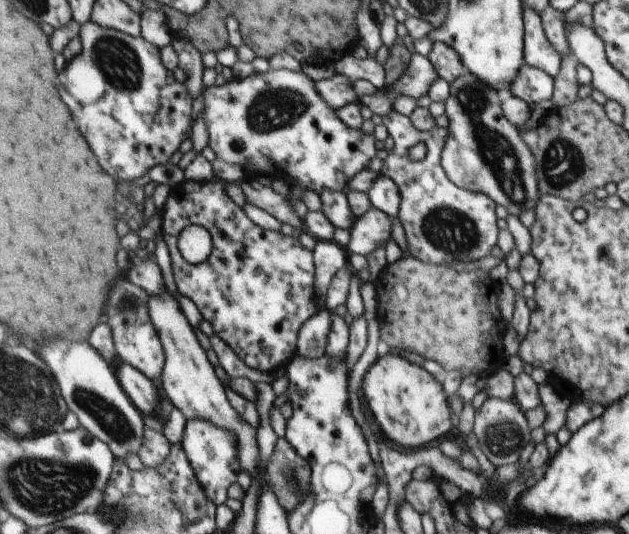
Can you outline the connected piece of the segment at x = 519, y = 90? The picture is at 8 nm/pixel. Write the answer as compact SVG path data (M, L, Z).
M525 64L518 70L509 90L529 104L548 101L553 96L554 78L537 67Z

